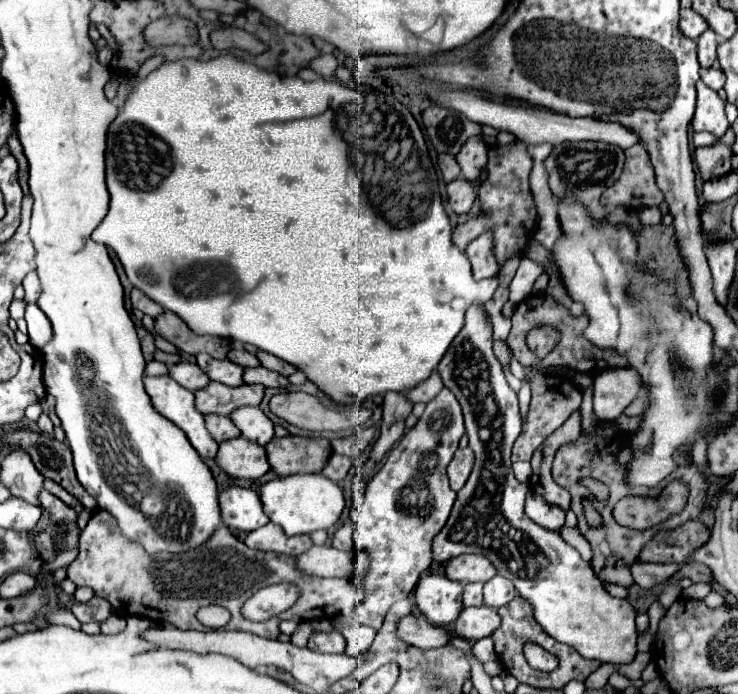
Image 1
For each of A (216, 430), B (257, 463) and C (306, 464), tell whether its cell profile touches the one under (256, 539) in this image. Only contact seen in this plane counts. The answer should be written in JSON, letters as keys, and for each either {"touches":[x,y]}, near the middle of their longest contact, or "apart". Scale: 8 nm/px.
{"A":"apart","B":"apart","C":"apart"}

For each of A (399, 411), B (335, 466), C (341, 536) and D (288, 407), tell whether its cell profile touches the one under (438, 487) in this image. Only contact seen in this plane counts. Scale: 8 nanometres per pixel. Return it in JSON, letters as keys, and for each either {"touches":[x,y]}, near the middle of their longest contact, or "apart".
{"A":{"touches":[373,474]},"B":"apart","C":{"touches":[352,537]},"D":"apart"}

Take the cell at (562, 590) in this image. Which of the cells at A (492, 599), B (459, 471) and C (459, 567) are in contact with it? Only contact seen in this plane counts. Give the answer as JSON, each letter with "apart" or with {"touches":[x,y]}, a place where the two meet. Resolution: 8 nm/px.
{"A":{"touches":[509,581]},"B":{"touches":[471,468]},"C":{"touches":[475,554]}}

